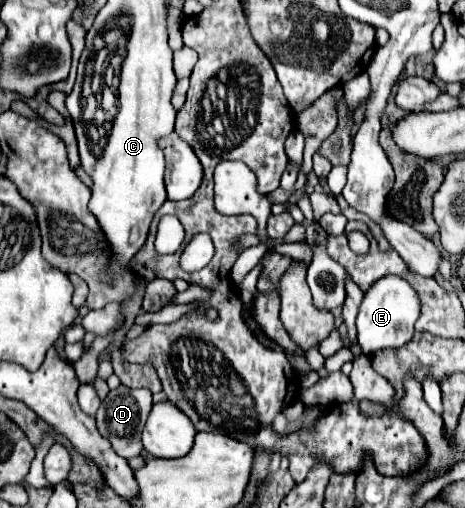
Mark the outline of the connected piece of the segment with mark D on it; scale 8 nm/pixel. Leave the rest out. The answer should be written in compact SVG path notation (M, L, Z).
M121 384L117 390L111 390L107 394L107 398L101 402L101 408L95 414L97 430L101 432L103 438L107 438L111 442L111 448L119 456L123 456L123 458L139 456L143 450L141 432L143 432L149 410L151 410L151 392L147 388L127 388Z

